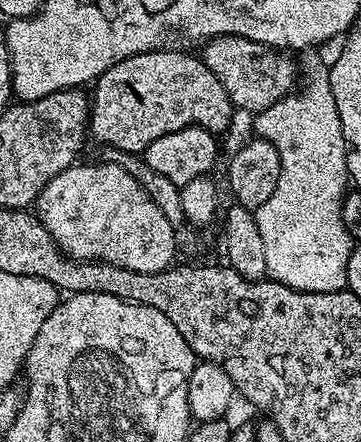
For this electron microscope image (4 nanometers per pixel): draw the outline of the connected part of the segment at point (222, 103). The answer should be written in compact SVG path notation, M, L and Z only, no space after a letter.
M161 50L158 52L143 52L142 54L134 54L127 56L122 62L118 62L114 66L110 66L110 70L106 70L94 82L94 89L90 96L90 136L91 139L97 140L97 145L117 148L118 150L126 150L127 152L143 153L144 149L150 146L150 142L154 142L158 138L162 138L162 134L170 134L174 130L182 130L183 128L204 128L213 134L221 134L232 124L232 112L234 113L234 105L232 99L226 94L226 90L222 82L218 82L218 78L214 78L214 74L205 66L203 59L199 55L187 56L184 52L172 52L173 50Z

